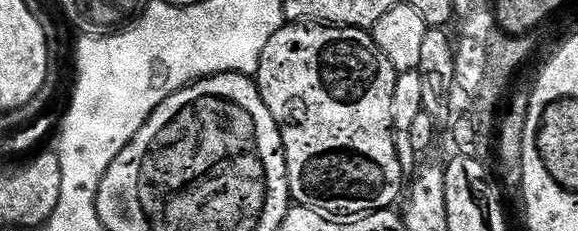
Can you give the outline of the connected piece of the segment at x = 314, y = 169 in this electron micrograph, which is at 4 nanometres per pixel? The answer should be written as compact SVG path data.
M286 23L282 25L275 35L271 35L271 43L263 47L263 55L259 59L259 67L255 74L257 89L261 93L263 103L267 103L267 111L271 111L271 119L281 132L283 151L287 163L287 179L289 180L290 198L302 209L314 209L325 215L372 215L380 209L389 209L396 201L397 196L402 196L403 170L399 163L399 155L395 151L393 142L393 120L391 119L391 99L395 97L395 83L398 71L391 67L391 59L379 51L372 32L363 29L347 29L335 25L318 25L316 23Z

